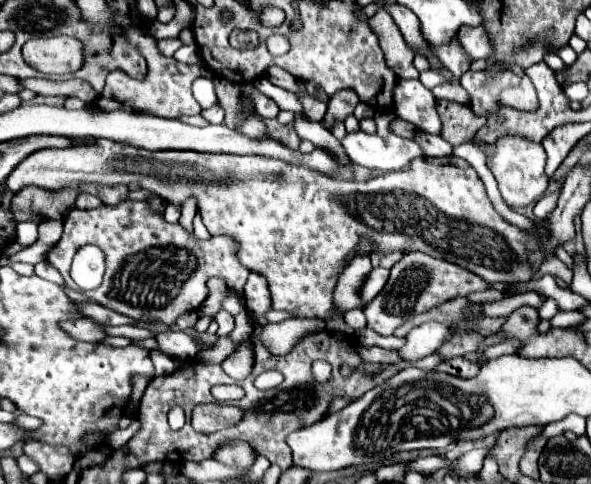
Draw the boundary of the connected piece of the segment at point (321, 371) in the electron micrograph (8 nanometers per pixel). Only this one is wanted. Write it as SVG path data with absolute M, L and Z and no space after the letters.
M314 361L314 365L312 365L312 373L314 373L314 379L318 383L328 383L330 375L332 375L330 371L332 369L330 369L330 365L326 361Z

